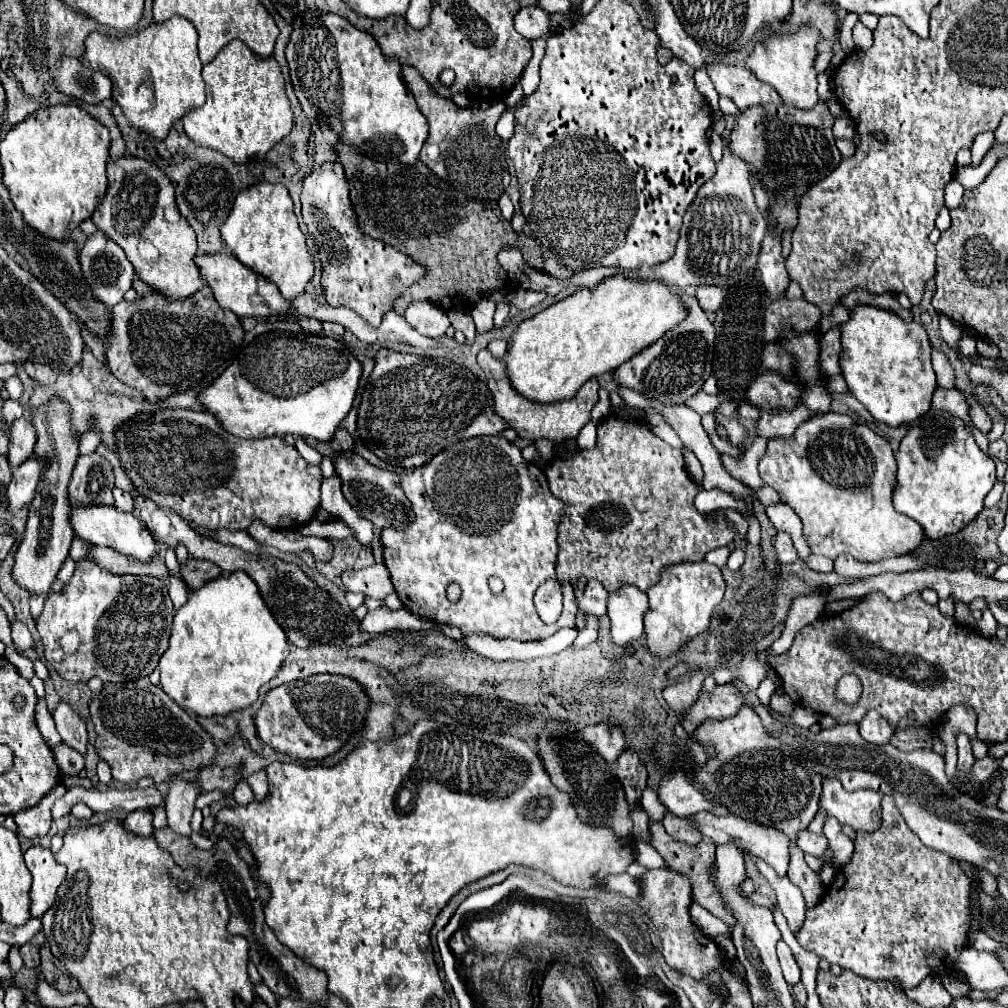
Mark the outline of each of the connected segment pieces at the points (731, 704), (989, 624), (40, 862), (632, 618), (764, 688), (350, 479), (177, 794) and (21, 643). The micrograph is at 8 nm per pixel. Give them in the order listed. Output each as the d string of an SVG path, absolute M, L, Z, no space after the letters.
M716 684L710 694L700 692L696 706L692 706L688 718L682 720L684 730L692 736L704 720L724 720L738 712L746 702L746 696L734 684Z
M986 610L986 612L982 614L982 620L978 620L978 622L976 622L976 628L978 628L978 632L980 632L982 636L992 638L992 636L996 636L998 622L996 622L996 618L992 616L992 612L990 612L990 610Z
M30 846L24 852L24 860L32 874L30 916L40 918L54 904L56 890L64 882L66 870L54 860L54 854L42 846Z
M622 586L608 594L608 616L612 622L612 642L624 646L644 634L644 612L648 598L636 586Z
M770 672L770 676L768 676L768 678L764 678L764 680L760 682L760 686L756 688L756 696L760 698L760 702L762 702L764 706L768 706L770 696L774 694L774 690L776 690L776 686L774 686L774 674Z
M348 452L340 454L334 459L334 466L338 476L342 478L342 492L344 498L352 504L352 508L360 514L360 518L370 520L374 530L376 530L376 538L372 538L372 546L368 546L374 554L376 564L384 564L382 558L382 544L380 544L380 532L382 528L398 528L400 524L410 524L414 514L412 514L412 504L408 502L402 486L400 486L400 474L392 472L392 470L382 470L378 466L372 466L368 460L364 460L362 456L358 456L356 452Z
M174 778L170 782L168 794L166 794L166 814L168 814L168 826L182 834L190 836L190 818L194 812L194 800L200 794L200 786L194 784L192 780L184 778Z
M14 620L12 622L12 640L14 644L20 648L20 650L30 650L34 648L34 640L32 640L32 634L28 630L28 626L20 620Z

